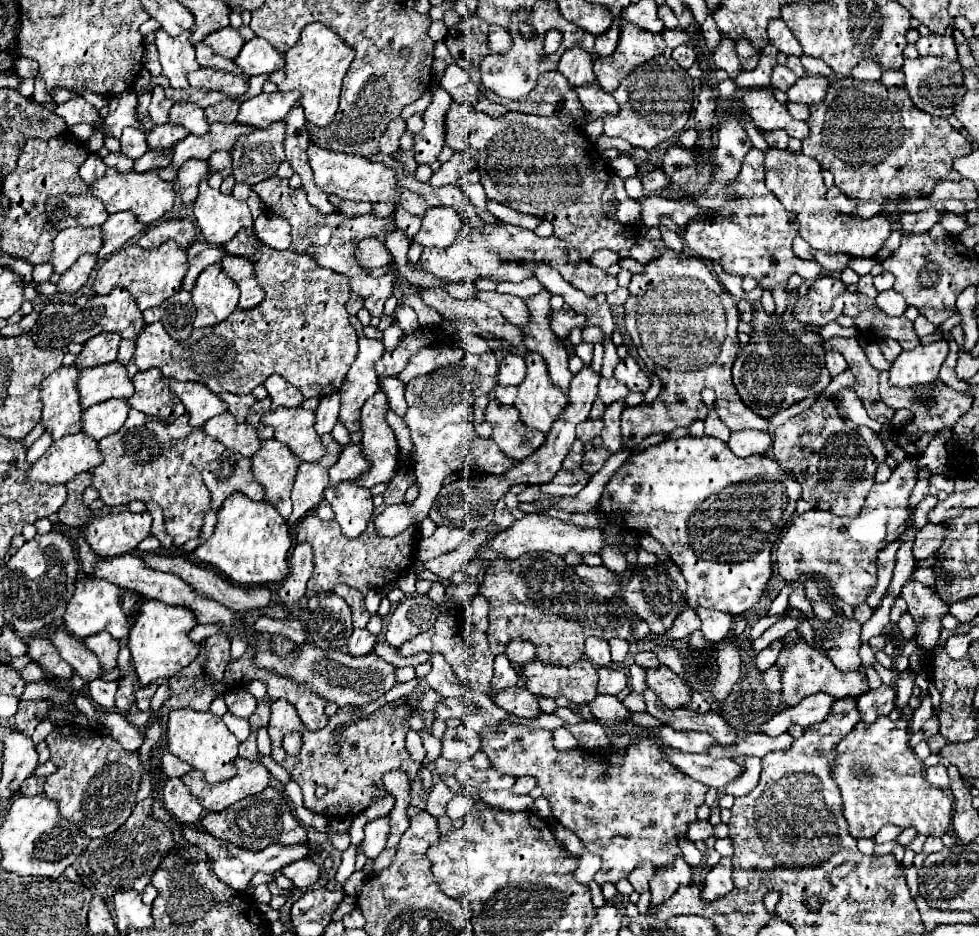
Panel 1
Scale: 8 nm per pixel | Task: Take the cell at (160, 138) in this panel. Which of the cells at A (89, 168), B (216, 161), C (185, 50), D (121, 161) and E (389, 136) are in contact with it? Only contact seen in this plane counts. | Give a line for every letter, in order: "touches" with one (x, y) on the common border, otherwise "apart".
A: apart
B: apart
C: apart
D: apart
E: apart

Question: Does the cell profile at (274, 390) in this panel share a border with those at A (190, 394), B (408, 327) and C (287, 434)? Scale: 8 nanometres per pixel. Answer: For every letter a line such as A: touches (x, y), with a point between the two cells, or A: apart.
A: apart
B: apart
C: touches (284, 406)

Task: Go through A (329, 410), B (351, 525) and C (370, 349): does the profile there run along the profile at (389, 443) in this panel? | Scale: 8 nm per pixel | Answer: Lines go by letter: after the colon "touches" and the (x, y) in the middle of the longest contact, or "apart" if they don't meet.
A: apart
B: touches (360, 485)
C: touches (361, 408)

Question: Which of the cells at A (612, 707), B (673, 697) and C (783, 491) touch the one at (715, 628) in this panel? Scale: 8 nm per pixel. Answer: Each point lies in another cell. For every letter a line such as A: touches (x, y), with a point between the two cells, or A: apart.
A: apart
B: apart
C: touches (715, 609)

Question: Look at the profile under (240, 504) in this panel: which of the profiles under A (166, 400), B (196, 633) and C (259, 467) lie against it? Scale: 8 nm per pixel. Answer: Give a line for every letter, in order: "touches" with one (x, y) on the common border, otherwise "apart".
A: apart
B: apart
C: touches (275, 509)

